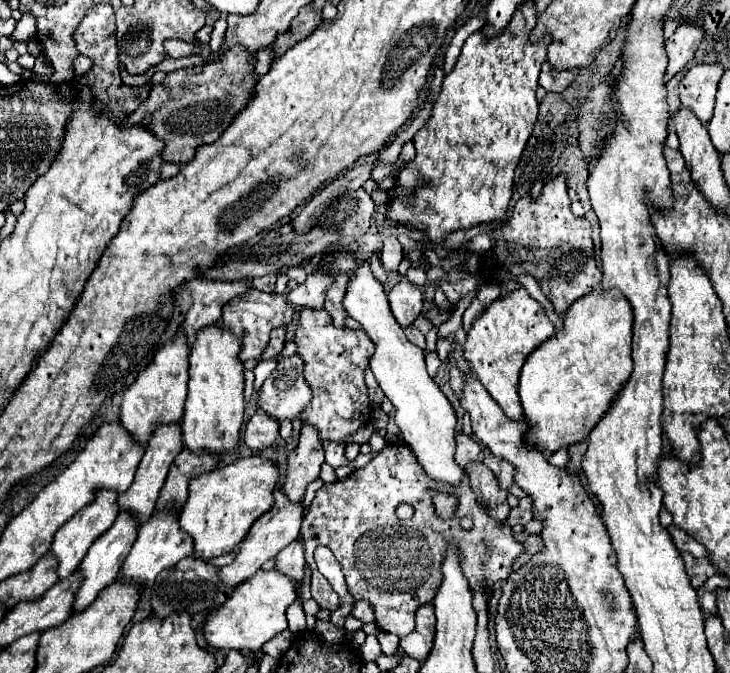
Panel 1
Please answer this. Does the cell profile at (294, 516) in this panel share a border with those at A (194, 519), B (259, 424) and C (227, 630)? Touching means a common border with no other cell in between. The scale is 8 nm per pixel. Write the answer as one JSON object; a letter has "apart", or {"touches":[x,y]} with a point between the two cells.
{"A":{"touches":[258,517]},"B":"apart","C":{"touches":[246,579]}}

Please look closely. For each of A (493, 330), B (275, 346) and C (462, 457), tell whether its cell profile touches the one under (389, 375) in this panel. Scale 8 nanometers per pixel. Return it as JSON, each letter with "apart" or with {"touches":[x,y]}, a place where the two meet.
{"A":"apart","B":"apart","C":{"touches":[455,452]}}

